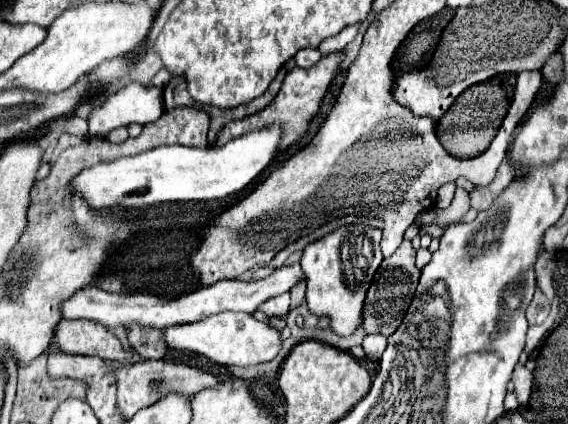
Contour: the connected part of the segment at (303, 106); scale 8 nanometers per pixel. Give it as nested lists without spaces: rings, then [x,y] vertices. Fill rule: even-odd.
[[[334,52],[334,54],[322,56],[320,62],[314,64],[312,68],[308,68],[308,70],[296,66],[294,70],[290,70],[290,72],[286,74],[278,96],[276,96],[264,110],[260,110],[260,112],[256,112],[254,116],[248,116],[248,118],[244,118],[244,120],[228,122],[228,124],[224,126],[224,130],[220,132],[216,144],[224,144],[224,142],[228,142],[228,140],[232,140],[232,138],[236,138],[236,136],[240,136],[240,134],[248,134],[248,132],[252,132],[252,130],[258,130],[258,128],[272,126],[272,124],[280,122],[280,126],[282,126],[282,130],[284,130],[282,148],[292,146],[294,142],[298,142],[298,140],[306,134],[310,120],[318,114],[320,104],[322,104],[322,98],[324,98],[326,90],[330,88],[332,80],[336,78],[338,66],[340,66],[342,60],[344,60],[344,52]]]

